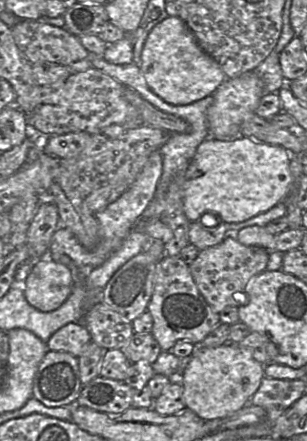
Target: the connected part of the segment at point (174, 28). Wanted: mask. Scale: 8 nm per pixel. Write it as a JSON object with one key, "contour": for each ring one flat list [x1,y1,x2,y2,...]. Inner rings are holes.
{"contour":[[168,16,149,33,139,65,149,88,173,105,186,105,210,96,226,79,220,64,204,52,187,24]]}

